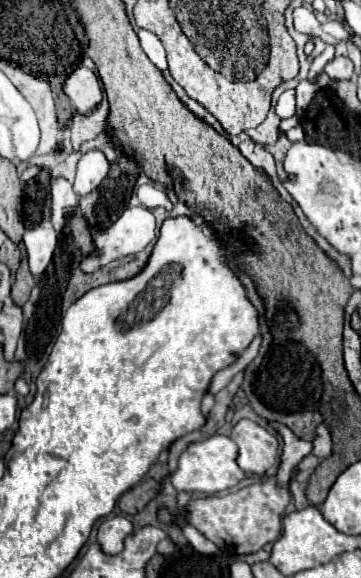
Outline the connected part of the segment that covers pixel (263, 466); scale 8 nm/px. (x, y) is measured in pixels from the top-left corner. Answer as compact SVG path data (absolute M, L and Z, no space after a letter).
M240 420L230 438L238 444L238 466L246 474L264 476L276 466L278 460L278 440L266 428L252 420Z

